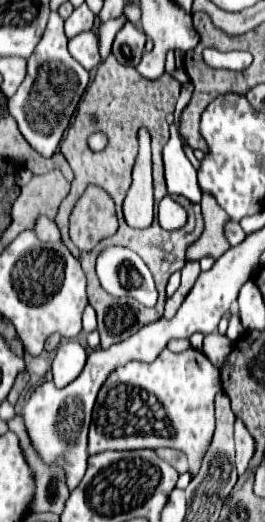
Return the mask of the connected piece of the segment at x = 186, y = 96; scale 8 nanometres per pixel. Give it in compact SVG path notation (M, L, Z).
M188 82L188 84L182 84L182 92L180 92L180 98L178 98L178 104L176 104L176 112L174 112L176 122L180 120L180 110L184 110L186 102L190 100L190 94L192 94L192 86L190 86L190 82Z

